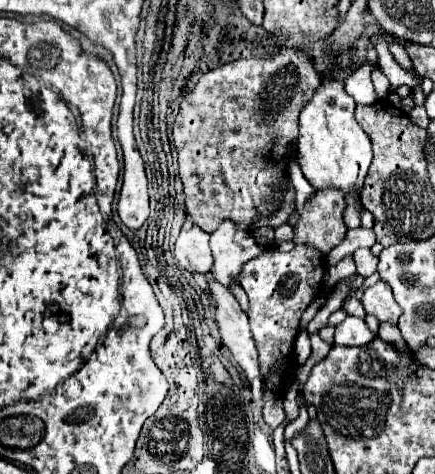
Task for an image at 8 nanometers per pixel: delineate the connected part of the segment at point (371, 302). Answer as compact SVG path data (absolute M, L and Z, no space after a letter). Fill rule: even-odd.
M378 280L374 286L364 290L362 304L364 304L366 312L374 314L380 322L390 320L396 324L402 314L402 308L398 306L398 302L392 296L392 288L382 280Z

